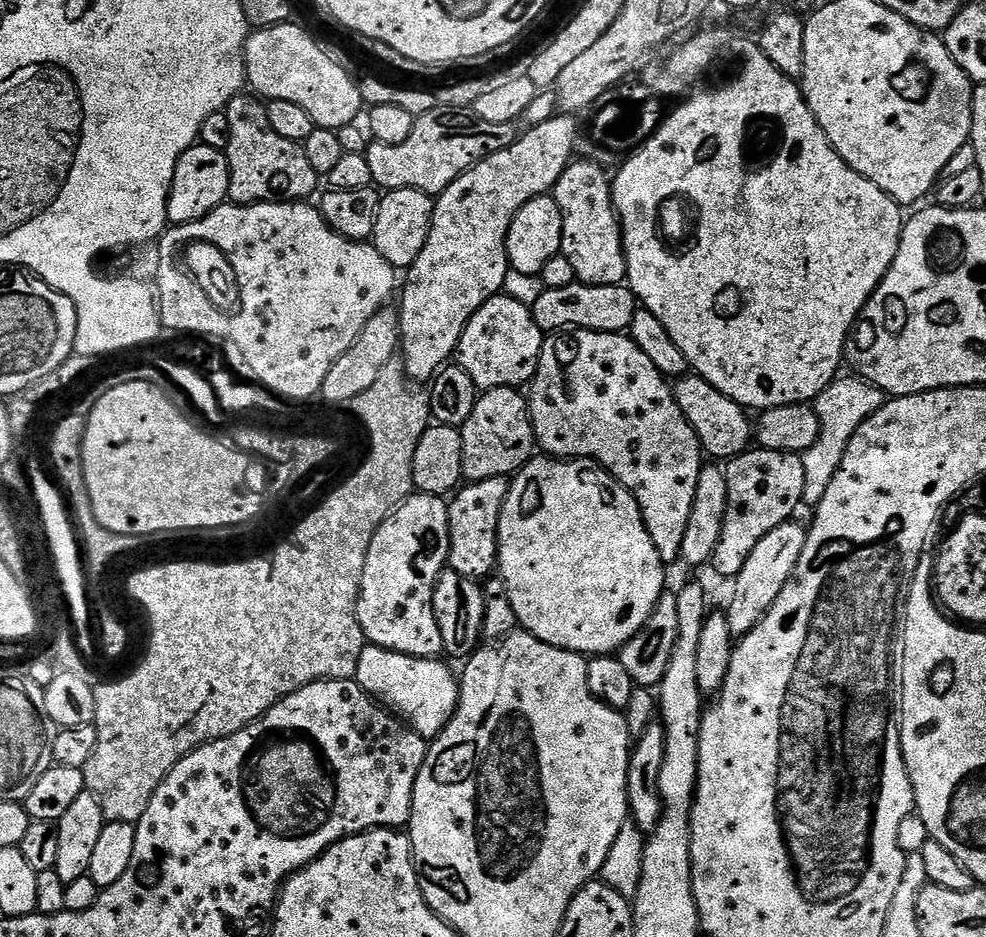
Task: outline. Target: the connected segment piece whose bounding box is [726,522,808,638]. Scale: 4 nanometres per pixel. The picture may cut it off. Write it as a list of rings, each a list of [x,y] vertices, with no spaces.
[[[789,522],[770,530],[770,534],[766,534],[766,538],[762,538],[762,542],[754,546],[750,558],[746,558],[746,566],[742,566],[742,570],[734,577],[733,584],[736,585],[732,588],[732,597],[728,600],[728,608],[726,607],[733,638],[750,634],[750,630],[754,630],[754,626],[758,626],[762,618],[766,618],[770,606],[774,606],[778,594],[782,594],[786,582],[790,582],[798,566],[798,558],[802,558],[808,537],[808,528],[796,523]]]

